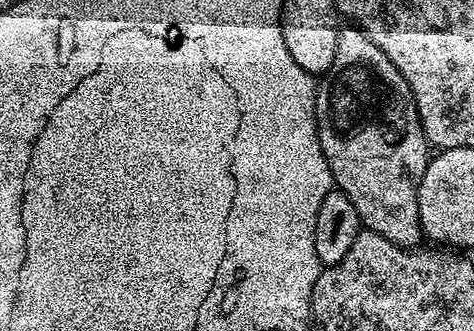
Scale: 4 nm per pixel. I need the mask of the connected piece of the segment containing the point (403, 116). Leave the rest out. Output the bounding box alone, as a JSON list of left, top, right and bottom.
[317,25,431,249]

